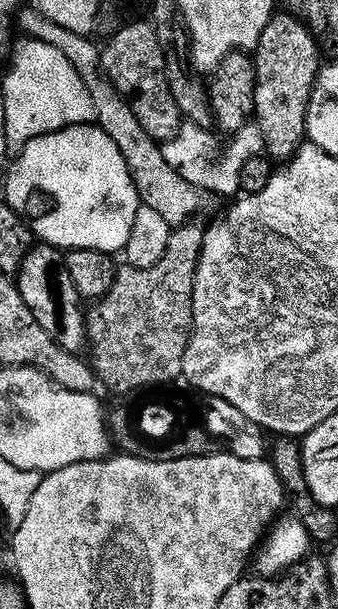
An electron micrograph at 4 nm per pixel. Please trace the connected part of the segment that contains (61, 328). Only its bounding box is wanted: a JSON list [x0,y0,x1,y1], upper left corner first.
[17,241,87,353]

